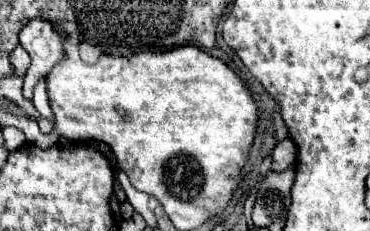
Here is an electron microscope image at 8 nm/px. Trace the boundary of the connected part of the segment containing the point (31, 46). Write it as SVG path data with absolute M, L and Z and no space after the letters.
M34 18L22 28L20 44L32 58L32 66L24 76L24 98L32 100L36 82L46 76L56 62L62 60L64 50L60 44L60 36L52 30L50 22L42 18Z

